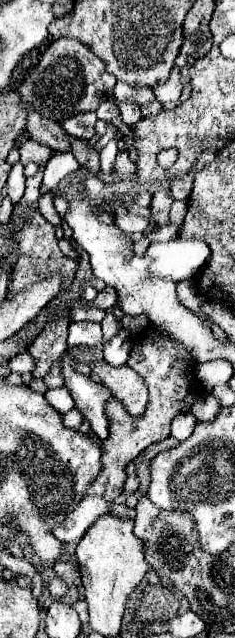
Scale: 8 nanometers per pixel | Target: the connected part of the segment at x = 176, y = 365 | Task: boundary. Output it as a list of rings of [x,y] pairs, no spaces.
[[[151,327],[143,335],[133,335],[131,343],[133,347],[131,347],[127,365],[131,365],[131,369],[135,369],[145,379],[145,385],[149,389],[149,403],[143,417],[131,417],[123,409],[123,403],[119,399],[113,397],[111,401],[107,401],[105,413],[109,415],[109,437],[101,445],[103,469],[99,477],[87,487],[85,495],[101,495],[101,497],[107,497],[109,501],[117,499],[123,493],[123,483],[127,479],[127,473],[125,473],[127,463],[151,443],[165,439],[169,435],[171,419],[179,413],[189,413],[193,403],[205,395],[203,385],[199,387],[195,373],[191,373],[195,365],[195,357],[191,357],[187,349],[171,341],[171,337],[165,331]]]

